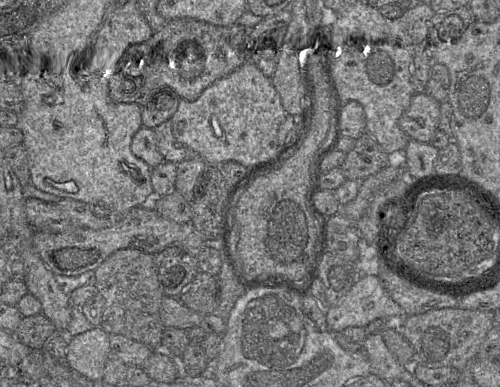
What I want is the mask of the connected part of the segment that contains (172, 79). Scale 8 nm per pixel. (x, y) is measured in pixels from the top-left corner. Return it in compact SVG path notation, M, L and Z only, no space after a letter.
M178 19L168 21L168 23L161 30L153 32L150 38L144 43L131 47L128 52L122 57L120 61L123 61L123 65L130 66L131 74L129 75L128 82L128 91L125 91L129 94L129 99L123 100L120 103L137 103L140 106L144 107L151 100L151 97L157 97L159 92L173 92L180 99L186 101L195 101L201 93L210 85L212 85L217 80L233 73L241 65L251 62L251 40L249 39L249 30L239 28L237 24L232 26L211 26L210 24L205 24L203 22L193 20L193 19Z

